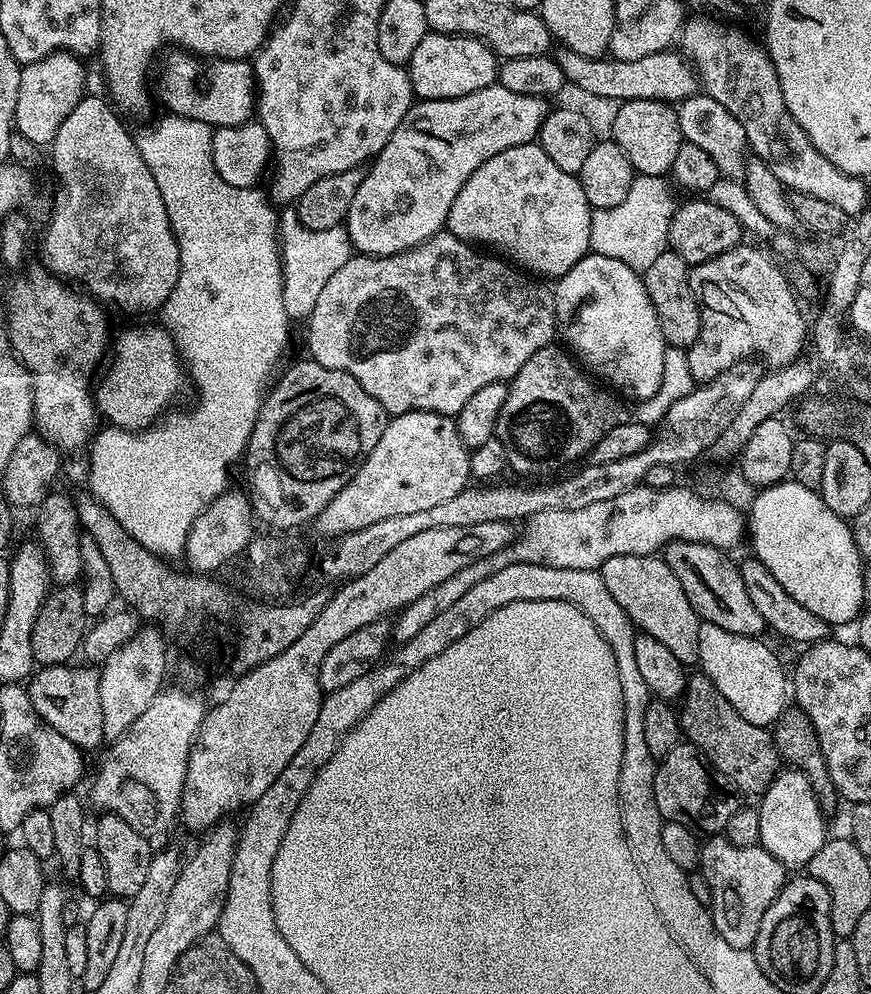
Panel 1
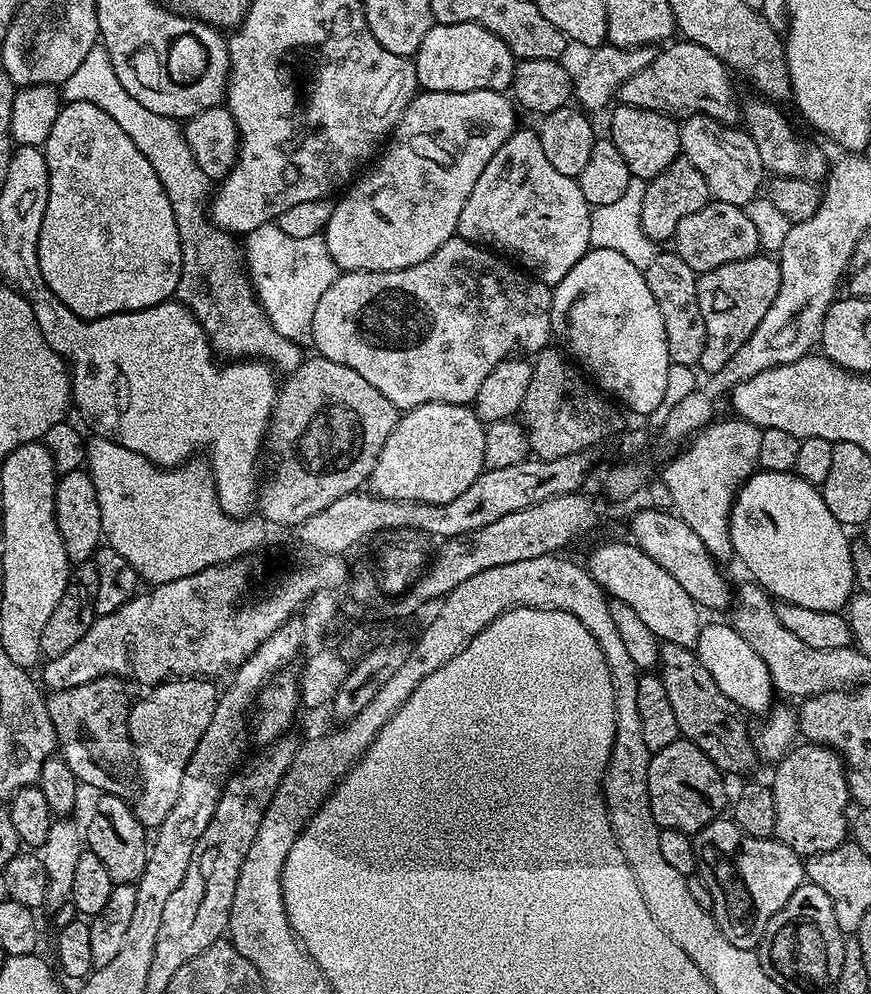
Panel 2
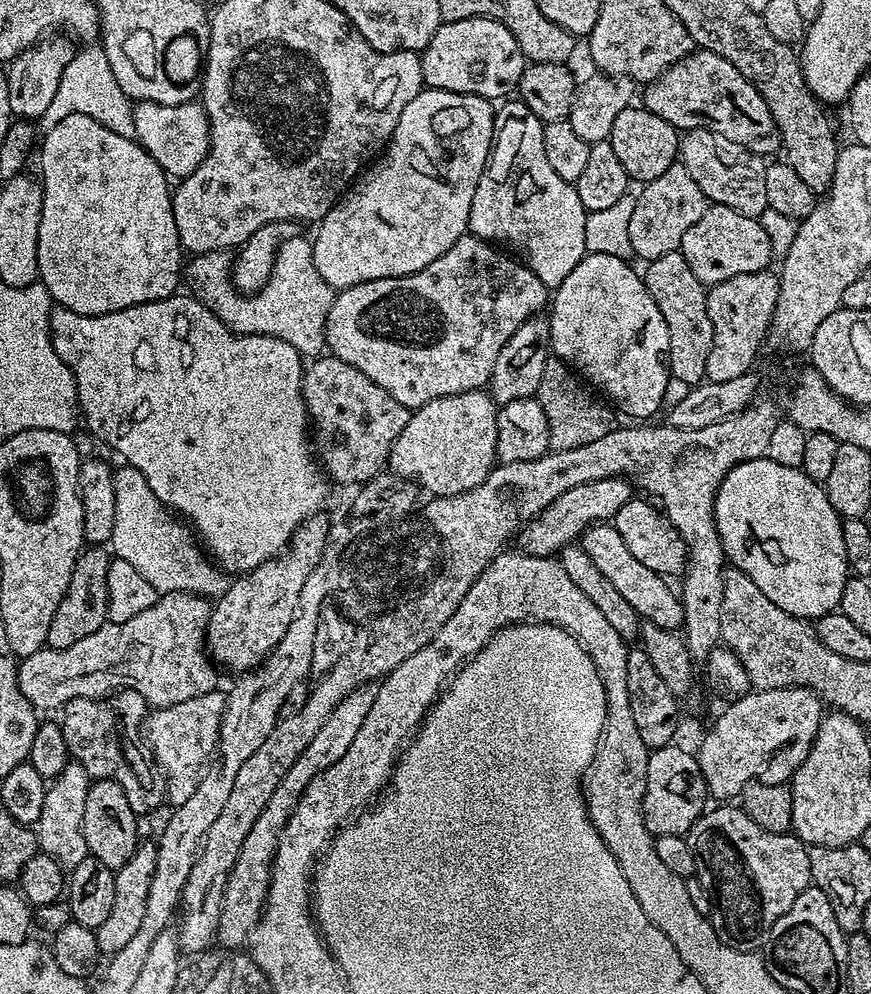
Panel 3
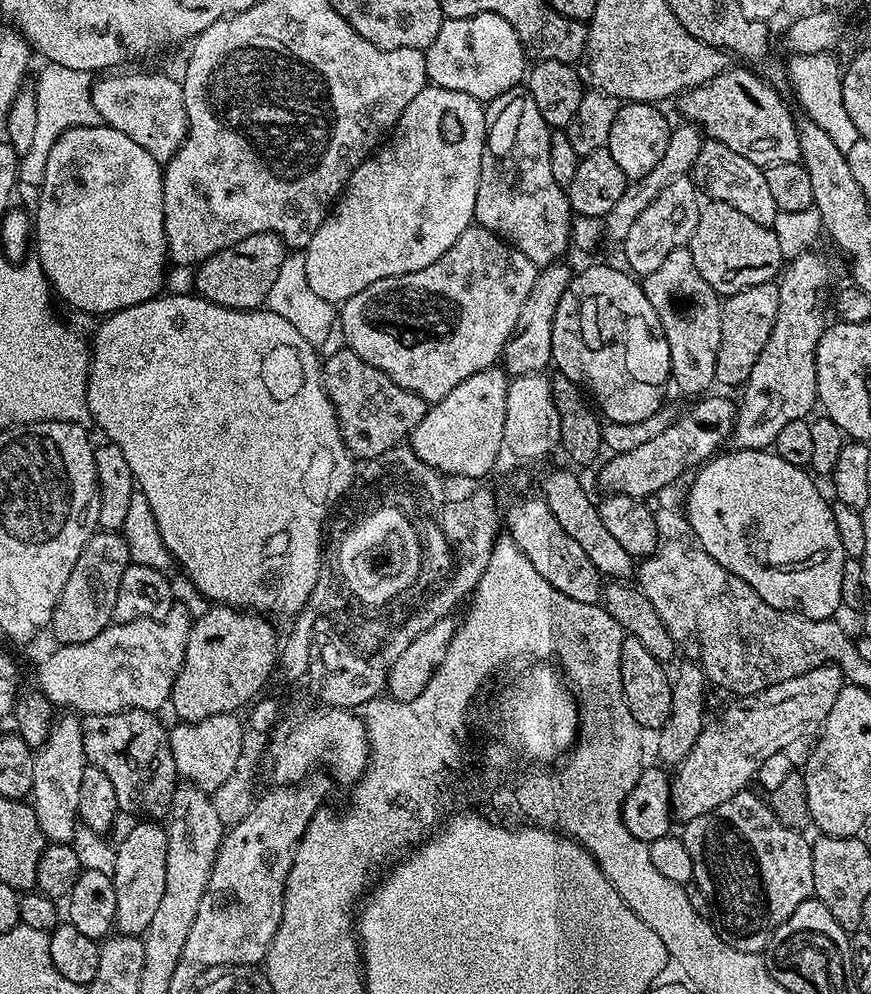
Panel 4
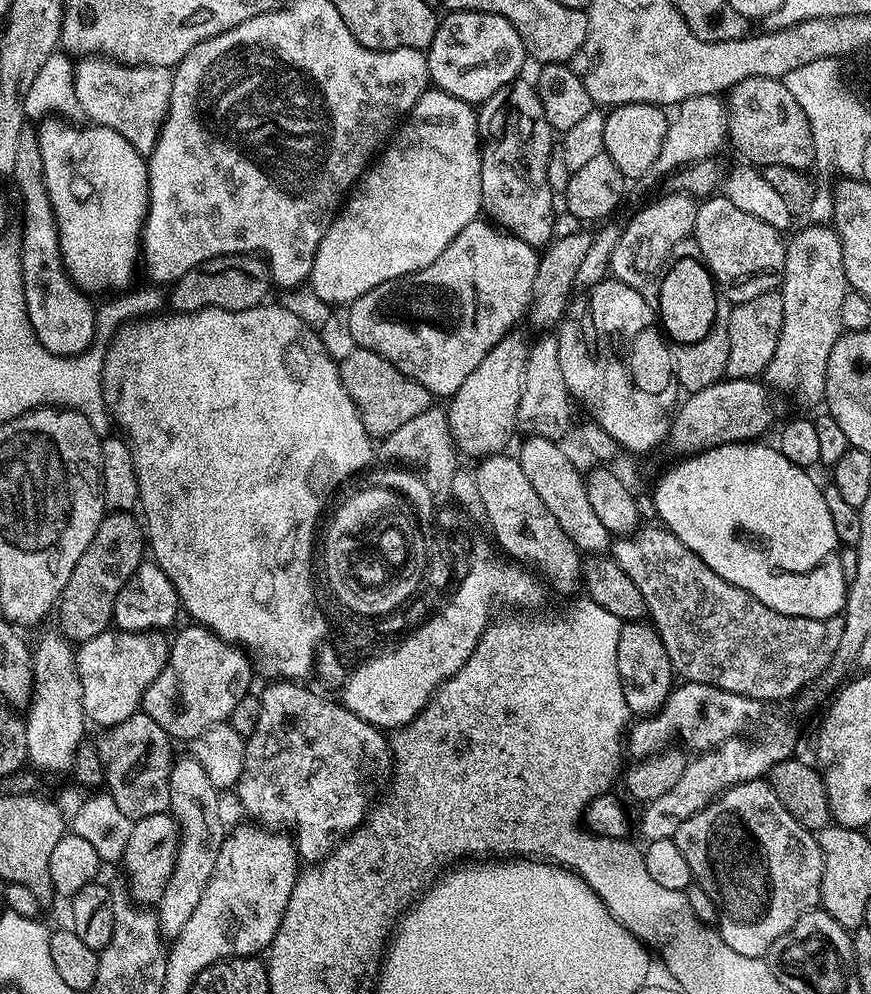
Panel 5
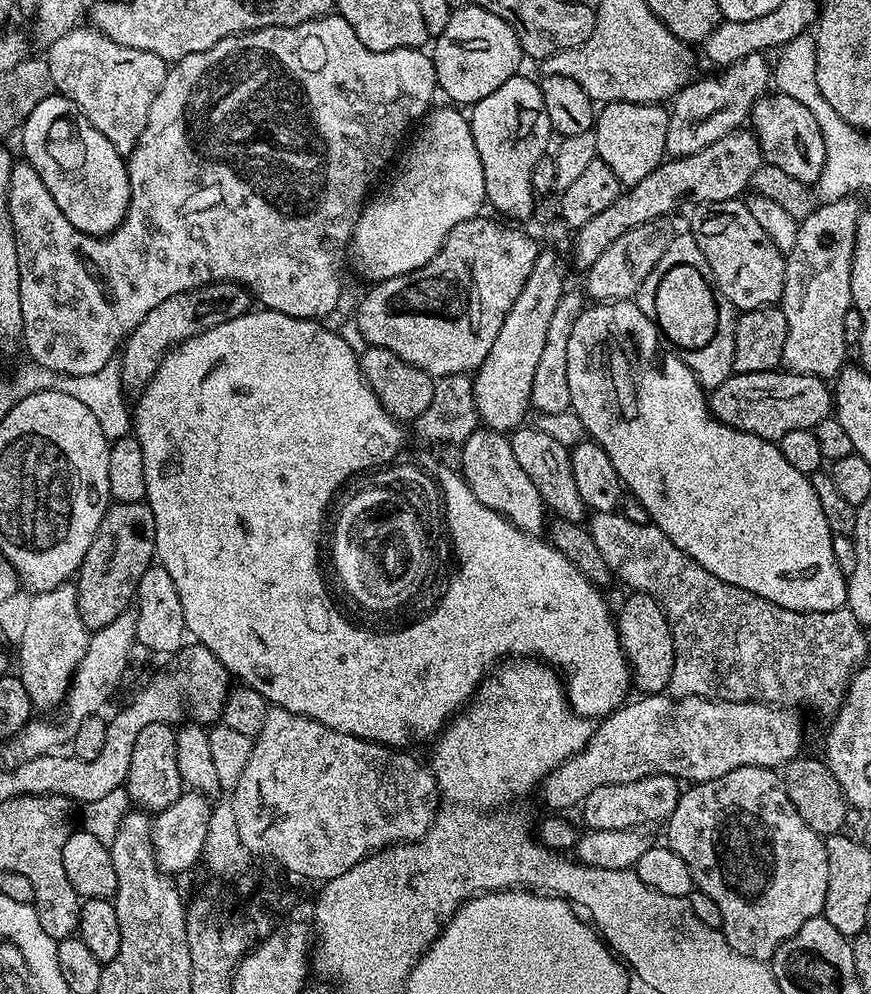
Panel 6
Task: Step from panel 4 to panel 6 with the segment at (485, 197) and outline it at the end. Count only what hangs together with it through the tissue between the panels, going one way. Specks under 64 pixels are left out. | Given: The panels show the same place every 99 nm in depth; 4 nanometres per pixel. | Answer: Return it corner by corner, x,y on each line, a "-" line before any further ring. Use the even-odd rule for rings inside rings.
524,74
512,76
506,82
502,82
502,86
494,90
494,94
486,94
486,98
471,105
470,123
474,134
474,146
478,146
478,158
482,158
487,203
493,204
501,212
501,217
524,222
520,220
526,219
531,214
532,207
538,203
538,197
532,190
534,166
538,166
538,162
549,151
548,139
553,139
554,136
550,118
546,118
546,102
542,102
539,83
535,79
527,80

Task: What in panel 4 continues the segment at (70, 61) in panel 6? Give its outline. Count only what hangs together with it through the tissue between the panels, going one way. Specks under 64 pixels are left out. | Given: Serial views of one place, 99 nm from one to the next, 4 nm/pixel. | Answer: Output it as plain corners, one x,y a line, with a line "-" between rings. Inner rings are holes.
132,72
129,76
108,74
92,85
94,110
98,110
101,121
114,130
122,130
150,154
150,158
161,162
167,160
188,139
188,119
184,94
179,79
171,80
160,72

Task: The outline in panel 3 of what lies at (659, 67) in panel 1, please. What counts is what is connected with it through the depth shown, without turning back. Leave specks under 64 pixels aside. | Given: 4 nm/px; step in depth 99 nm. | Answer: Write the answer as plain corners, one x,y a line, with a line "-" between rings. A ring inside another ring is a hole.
693,50
670,66
658,78
647,81
642,88
642,106
658,118
666,118
677,130
705,128
722,134
730,142
757,154
781,151
780,132
766,106
766,98
726,58
703,50

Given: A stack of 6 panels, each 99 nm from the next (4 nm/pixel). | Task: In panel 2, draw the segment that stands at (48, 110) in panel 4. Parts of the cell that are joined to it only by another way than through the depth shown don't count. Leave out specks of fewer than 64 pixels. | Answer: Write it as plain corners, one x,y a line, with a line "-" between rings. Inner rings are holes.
100,42
92,47
86,58
82,58
82,66
64,80
62,96
65,101
94,102
98,110
106,110
106,114
130,134
130,142
146,154
150,166
154,166
154,174
158,174
158,182
162,182
162,190
166,190
166,198
170,198
184,255
178,300
196,315
213,349
224,358
262,360
271,364
277,373
291,374
301,362
301,345
282,338
282,334
274,330
246,271
246,260
237,237
217,228
206,215
210,181
198,162
194,162
183,127
162,114
146,110
146,106
126,94
122,82
118,82
118,74
114,74
114,66
110,66
110,54

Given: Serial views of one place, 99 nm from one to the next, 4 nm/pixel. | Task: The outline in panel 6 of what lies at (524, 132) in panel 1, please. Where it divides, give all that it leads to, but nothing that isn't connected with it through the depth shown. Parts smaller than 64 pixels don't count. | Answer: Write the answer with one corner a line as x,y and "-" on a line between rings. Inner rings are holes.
439,106
433,107
431,111
425,115
422,123
419,125
420,133
416,137
411,137
412,145
408,148
408,153
403,156
399,161
400,169
396,172
396,177
381,190
377,191
375,195
371,197
365,203
363,210
360,212
358,222
354,226
352,231
352,243
350,245
350,256
356,259
356,266
360,270
361,274
368,279
368,282
379,282
381,280
389,280
395,276
401,276
407,272
413,272
418,270
422,266
426,266
426,262
430,262
430,258
434,258
440,252
441,246
446,242
446,238
450,234
450,230
454,230
454,226
458,226
462,222
467,220
475,220
481,215
480,207
485,207
486,204
486,182
484,181
484,175
482,174
482,158
478,158
478,146
474,146
474,134
472,133
472,126
467,115
464,116
459,107
447,106
448,108
439,108

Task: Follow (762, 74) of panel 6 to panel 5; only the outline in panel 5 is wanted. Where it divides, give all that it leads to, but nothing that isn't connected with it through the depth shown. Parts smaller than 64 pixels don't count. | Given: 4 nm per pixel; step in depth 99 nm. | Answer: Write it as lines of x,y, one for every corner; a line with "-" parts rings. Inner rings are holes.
719,95
695,96
686,98
680,104
675,105
671,113
666,138
662,142
662,150
658,159
654,161
651,175
671,177
678,168
686,168
690,164
696,164
699,160
706,160
717,155
723,144
726,144
728,135
728,113
-
676,112
676,113
675,113

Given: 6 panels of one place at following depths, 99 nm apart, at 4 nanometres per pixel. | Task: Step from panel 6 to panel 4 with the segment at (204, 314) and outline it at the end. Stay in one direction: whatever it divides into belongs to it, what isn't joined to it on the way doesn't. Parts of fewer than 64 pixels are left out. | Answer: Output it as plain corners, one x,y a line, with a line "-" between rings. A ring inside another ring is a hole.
273,232
250,234
242,238
242,242
218,250
198,265
195,295
223,308
237,308
240,312
259,309
268,303
270,286
274,286
274,278
278,278
278,270
282,270
285,255
286,245
280,236

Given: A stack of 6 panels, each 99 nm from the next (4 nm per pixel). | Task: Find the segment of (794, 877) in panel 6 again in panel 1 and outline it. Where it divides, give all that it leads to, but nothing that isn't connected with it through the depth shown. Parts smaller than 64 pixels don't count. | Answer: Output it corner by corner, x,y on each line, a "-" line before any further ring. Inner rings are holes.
717,834
709,835
701,843
698,870
708,879
712,895
710,911
718,934
722,934
730,946
751,949
758,938
758,926
762,926
762,914
770,910
774,898
778,898
785,886
784,864
759,844
734,846
734,842

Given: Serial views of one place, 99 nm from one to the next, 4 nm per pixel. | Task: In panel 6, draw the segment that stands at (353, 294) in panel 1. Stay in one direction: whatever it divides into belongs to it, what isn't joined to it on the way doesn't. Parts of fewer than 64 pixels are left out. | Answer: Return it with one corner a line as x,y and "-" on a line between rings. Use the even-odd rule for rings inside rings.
484,219
467,220
458,226
454,226
454,230
450,230
450,234
441,246
438,255
430,258
430,262
426,262
426,266
389,280
381,280
369,287
372,289
365,294
364,301
361,302
360,309
356,312
356,328
360,331
361,338
365,340
363,342
365,345
394,350
394,354
398,354
398,358
418,366
418,370
427,372
433,378
453,376
454,374
472,374
479,369
480,364
486,358
486,354
490,354
490,346
494,346
494,338
498,338
498,330
502,330
502,322
506,322
506,314
510,314
510,306
514,306
518,294
522,294
522,286
526,286
526,278
530,278
530,274
534,270
534,262
542,250
541,245
536,245
534,237
527,236
520,229
523,227
513,226
511,223
501,222
499,219
496,219
497,221

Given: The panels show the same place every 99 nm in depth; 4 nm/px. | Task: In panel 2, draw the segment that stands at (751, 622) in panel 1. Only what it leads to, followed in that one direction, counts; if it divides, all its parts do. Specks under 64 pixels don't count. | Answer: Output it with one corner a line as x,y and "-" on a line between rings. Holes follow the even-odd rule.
644,506
641,512
633,514
628,528
632,531
634,543
650,554
650,558
654,558
662,570
667,570
701,609
713,608
720,612
733,603
734,588
728,585
727,578
720,573
721,565
712,559
710,550
702,546
702,538
698,538
698,534
694,534
694,530
690,530
690,526
686,526
686,522
675,511

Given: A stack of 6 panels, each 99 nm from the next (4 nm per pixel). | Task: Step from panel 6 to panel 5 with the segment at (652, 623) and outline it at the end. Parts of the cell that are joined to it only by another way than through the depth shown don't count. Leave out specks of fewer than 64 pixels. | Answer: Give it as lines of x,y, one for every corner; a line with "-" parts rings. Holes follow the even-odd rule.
629,620
621,623
618,634
618,678
622,678
622,694
633,717
643,718
659,712
674,687
670,654
651,623

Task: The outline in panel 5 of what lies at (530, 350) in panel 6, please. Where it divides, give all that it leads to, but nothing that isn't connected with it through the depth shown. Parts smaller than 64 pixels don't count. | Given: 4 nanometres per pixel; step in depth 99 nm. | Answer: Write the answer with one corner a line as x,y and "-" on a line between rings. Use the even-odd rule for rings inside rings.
520,330
509,332
504,339
498,342
498,346
494,346
494,350
490,350
490,354
486,354
486,358
482,358
482,362
478,362
474,374
470,374
470,378
466,378
466,382
462,382
462,386
458,386
458,390
451,396
449,404
452,405
447,405
446,408
448,421
455,445
463,455
465,452
468,456
483,458
503,453
507,449
504,447
507,446
512,431
515,433
518,428
516,423
518,398
522,394
522,378
529,347
529,341
524,341

